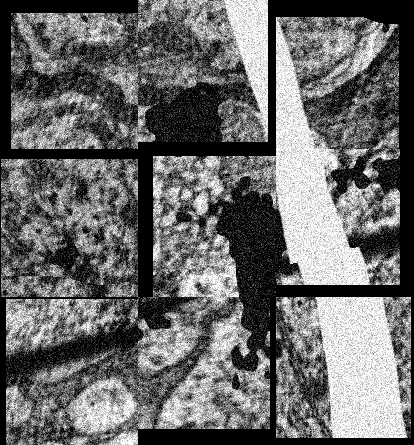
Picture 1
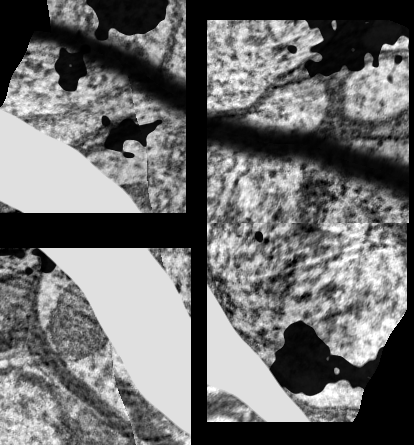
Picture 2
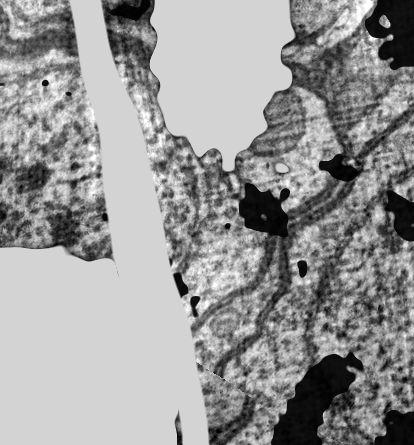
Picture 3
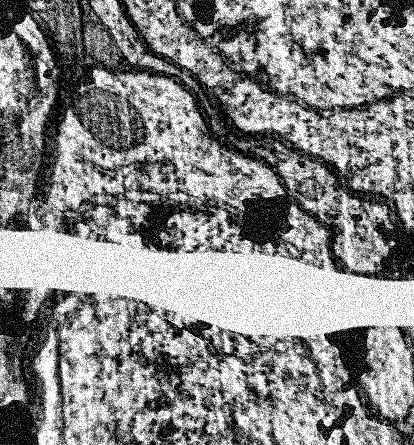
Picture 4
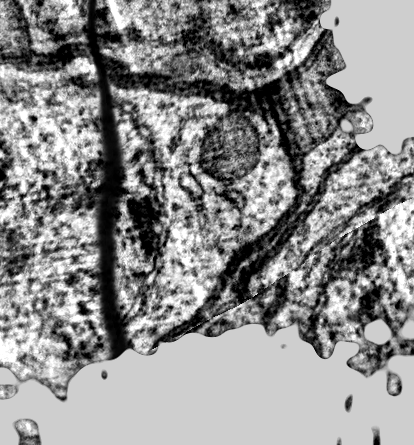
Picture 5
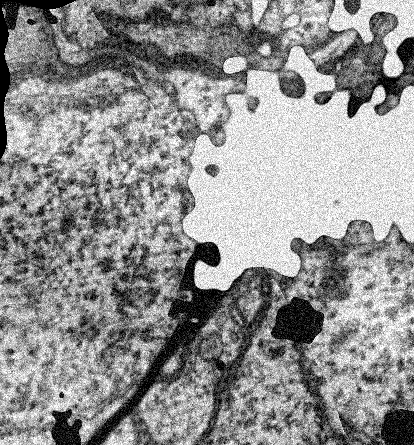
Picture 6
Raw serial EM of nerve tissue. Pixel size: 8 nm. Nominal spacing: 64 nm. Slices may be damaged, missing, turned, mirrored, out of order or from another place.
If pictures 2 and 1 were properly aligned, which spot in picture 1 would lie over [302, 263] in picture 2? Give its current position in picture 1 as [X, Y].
[26, 192]

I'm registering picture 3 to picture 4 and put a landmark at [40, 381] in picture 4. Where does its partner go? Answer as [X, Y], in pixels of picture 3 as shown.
[37, 51]

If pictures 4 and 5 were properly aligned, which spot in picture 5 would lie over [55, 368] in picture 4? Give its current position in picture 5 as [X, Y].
[78, 79]

